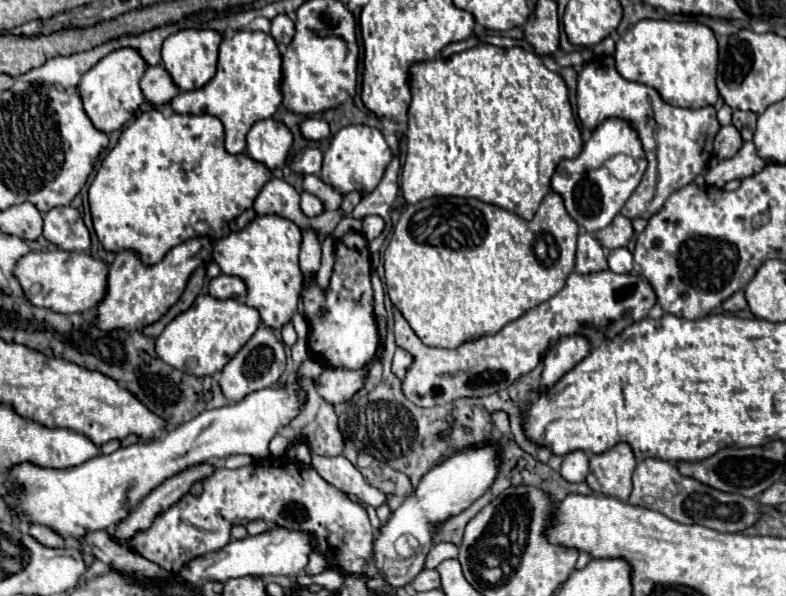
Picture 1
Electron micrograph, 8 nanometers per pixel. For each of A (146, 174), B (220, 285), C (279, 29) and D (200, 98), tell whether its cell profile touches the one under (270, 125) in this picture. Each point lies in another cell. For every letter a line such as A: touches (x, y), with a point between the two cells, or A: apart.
A: touches (258, 161)
B: apart
C: apart
D: touches (251, 127)

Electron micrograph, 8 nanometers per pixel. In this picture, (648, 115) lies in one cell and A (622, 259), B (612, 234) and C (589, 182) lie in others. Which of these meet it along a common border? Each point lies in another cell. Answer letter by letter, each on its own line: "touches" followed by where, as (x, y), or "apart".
A: apart
B: touches (626, 216)
C: touches (632, 126)

